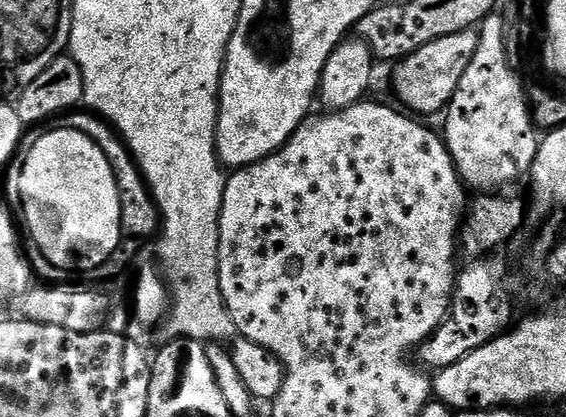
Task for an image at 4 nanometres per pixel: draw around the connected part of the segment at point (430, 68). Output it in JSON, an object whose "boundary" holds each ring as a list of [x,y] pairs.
{"boundary":[[[465,29],[456,35],[441,37],[422,45],[415,53],[409,53],[393,66],[395,95],[407,105],[405,108],[411,114],[441,114],[450,104],[464,71],[468,71],[468,63],[472,63],[472,55],[476,55],[477,46],[478,33],[474,29]]]}

